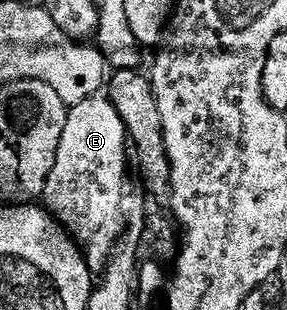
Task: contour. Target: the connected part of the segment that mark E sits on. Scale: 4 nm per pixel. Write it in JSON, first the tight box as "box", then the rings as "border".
{"box":[42,95,130,275],"border":[[[97,95],[69,108],[66,131],[62,131],[62,143],[58,143],[58,155],[54,167],[50,167],[50,179],[46,179],[42,205],[57,221],[66,223],[68,236],[79,245],[89,269],[96,275],[107,270],[112,250],[120,244],[126,232],[125,226],[120,226],[120,220],[124,217],[124,192],[128,189],[128,161],[130,165],[128,132],[122,123],[122,115],[114,111],[107,96]]]}

